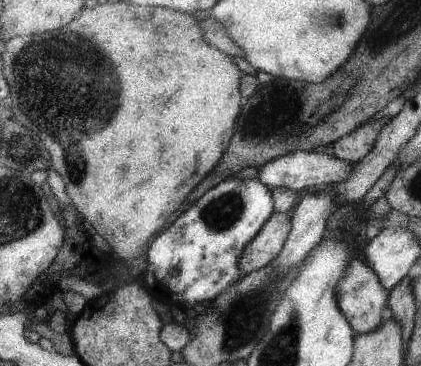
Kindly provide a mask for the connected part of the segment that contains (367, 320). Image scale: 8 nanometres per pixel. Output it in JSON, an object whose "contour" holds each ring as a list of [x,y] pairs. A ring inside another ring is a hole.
{"contour":[[[353,258],[347,275],[337,285],[337,297],[339,297],[341,311],[347,315],[347,319],[351,322],[351,327],[356,334],[365,335],[365,333],[377,331],[389,312],[387,301],[389,301],[390,292],[383,287],[383,283],[381,283],[381,279],[373,267],[363,259]]]}

